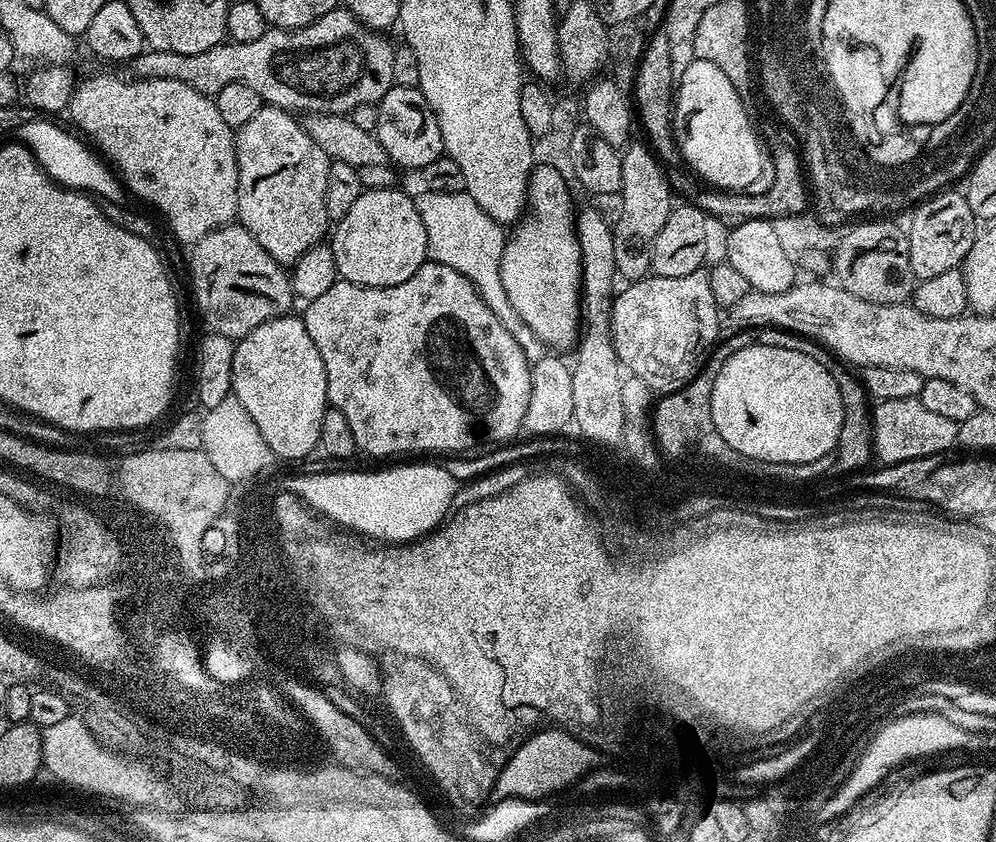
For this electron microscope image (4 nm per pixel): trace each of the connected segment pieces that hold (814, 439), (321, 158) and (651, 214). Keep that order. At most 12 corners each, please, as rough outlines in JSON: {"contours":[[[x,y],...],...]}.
{"contours":[[[755,344],[712,391],[718,434],[768,463],[834,452],[842,394],[810,354]],[[262,106],[235,133],[239,223],[281,266],[329,235],[328,156]],[[651,148],[620,158],[616,271],[649,275],[652,246],[674,207]]]}

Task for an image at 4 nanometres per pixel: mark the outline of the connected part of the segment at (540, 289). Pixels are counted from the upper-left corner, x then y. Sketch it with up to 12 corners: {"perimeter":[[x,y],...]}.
{"perimeter":[[533,167],[500,273],[518,318],[564,354],[582,332],[577,209]]}

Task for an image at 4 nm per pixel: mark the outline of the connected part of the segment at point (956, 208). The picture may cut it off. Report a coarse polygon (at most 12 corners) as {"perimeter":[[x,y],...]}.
{"perimeter":[[941,190],[907,217],[917,281],[960,268],[978,221],[963,191]]}

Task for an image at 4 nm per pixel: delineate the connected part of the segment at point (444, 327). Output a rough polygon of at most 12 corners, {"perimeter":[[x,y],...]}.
{"perimeter":[[466,277],[303,305],[361,453],[523,429],[532,364]]}

